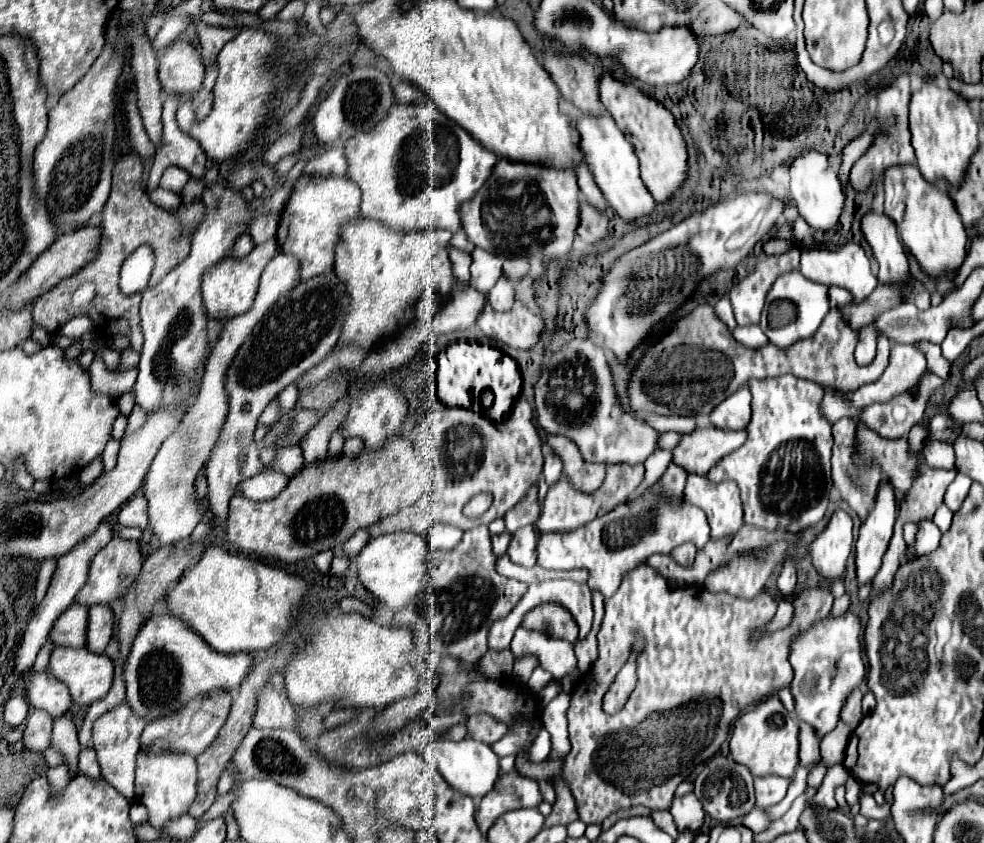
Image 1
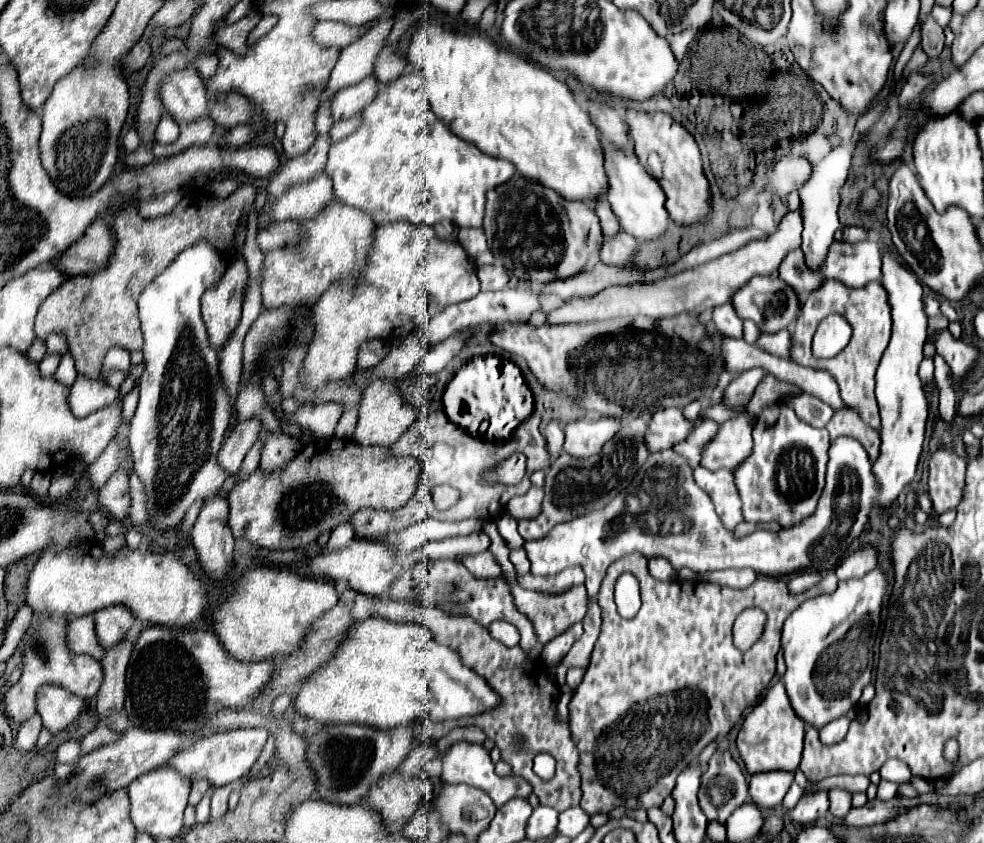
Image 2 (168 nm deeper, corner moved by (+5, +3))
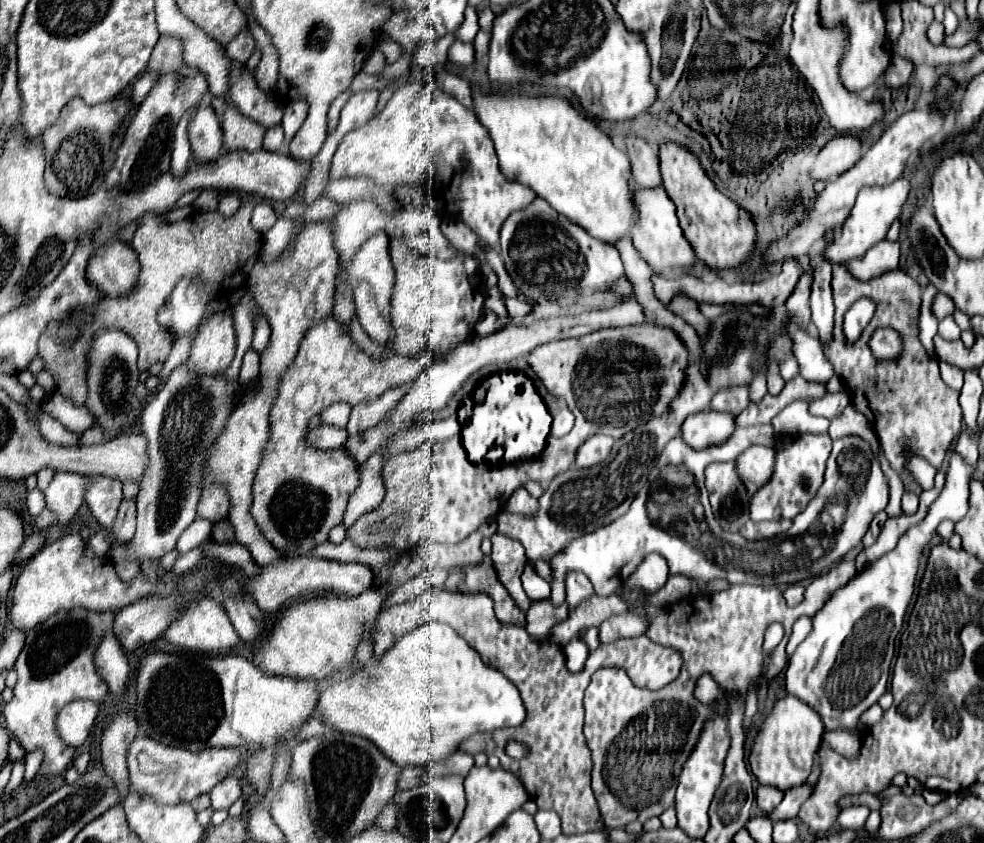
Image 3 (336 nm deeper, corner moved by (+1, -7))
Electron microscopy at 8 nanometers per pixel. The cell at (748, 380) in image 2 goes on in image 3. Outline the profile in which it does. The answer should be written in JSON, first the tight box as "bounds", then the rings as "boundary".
{"bounds":[778,356,799,382],"boundary":[[[793,356],[778,364],[778,370],[786,382],[799,374],[799,366]]]}

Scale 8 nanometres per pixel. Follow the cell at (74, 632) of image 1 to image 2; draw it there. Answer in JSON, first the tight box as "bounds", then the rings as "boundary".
{"bounds":[68,616,106,660],"boundary":[[[94,616],[70,620],[70,624],[68,624],[68,648],[72,648],[72,652],[76,652],[76,654],[88,654],[96,660],[102,660],[106,650],[98,644]]]}

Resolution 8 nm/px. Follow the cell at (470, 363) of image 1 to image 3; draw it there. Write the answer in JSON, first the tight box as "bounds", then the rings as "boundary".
{"bounds":[458,372,552,464],"boundary":[[[498,372],[486,378],[482,382],[482,388],[486,392],[484,400],[476,400],[472,392],[462,400],[462,406],[458,408],[458,422],[462,428],[460,434],[468,458],[480,464],[492,444],[504,446],[506,462],[518,462],[520,458],[528,460],[538,456],[546,446],[552,416],[540,394],[536,392],[532,380],[520,372]]]}

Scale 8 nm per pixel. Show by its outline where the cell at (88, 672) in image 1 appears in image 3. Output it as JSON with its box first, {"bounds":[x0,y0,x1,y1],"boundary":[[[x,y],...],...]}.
{"bounds":[2,610,112,776],"boundary":[[[70,610],[58,612],[40,626],[34,626],[26,634],[26,646],[22,648],[14,670],[18,682],[14,686],[14,698],[4,704],[2,716],[10,734],[20,742],[26,752],[36,748],[44,750],[44,762],[38,776],[52,776],[66,770],[74,756],[74,748],[66,746],[54,728],[56,714],[72,700],[102,702],[108,694],[108,684],[96,674],[92,654],[104,634],[104,628],[112,628],[112,612],[86,612]]]}

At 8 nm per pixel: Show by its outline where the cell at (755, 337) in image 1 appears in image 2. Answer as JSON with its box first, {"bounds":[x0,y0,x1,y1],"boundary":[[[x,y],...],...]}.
{"bounds":[758,330,792,358],"boundary":[[[782,330],[780,334],[760,334],[758,346],[770,354],[776,354],[780,358],[790,358],[790,346],[792,344],[792,334],[788,330]]]}

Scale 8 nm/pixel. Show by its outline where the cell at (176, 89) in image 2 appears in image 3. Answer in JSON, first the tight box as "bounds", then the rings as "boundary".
{"bounds":[188,104,222,162],"boundary":[[[200,104],[188,124],[188,140],[192,146],[194,160],[210,162],[220,154],[222,148],[222,128],[212,106]]]}

